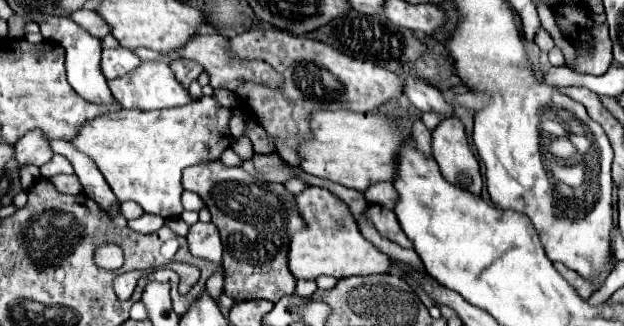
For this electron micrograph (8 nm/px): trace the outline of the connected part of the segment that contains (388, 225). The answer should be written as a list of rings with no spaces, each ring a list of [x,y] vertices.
[[[371,204],[367,208],[367,216],[371,218],[371,222],[375,224],[375,228],[379,230],[381,236],[389,238],[391,242],[399,244],[401,248],[413,248],[413,242],[403,234],[403,230],[399,226],[399,220],[397,220],[393,210],[385,210],[377,204]]]

